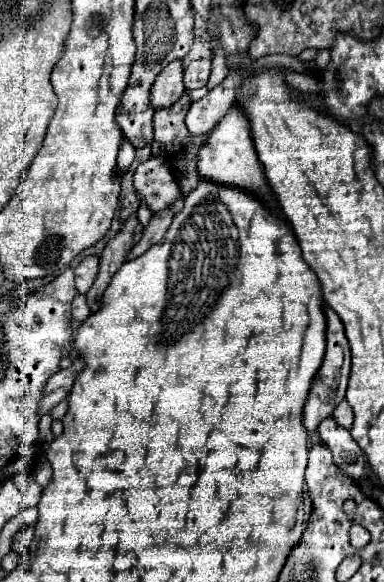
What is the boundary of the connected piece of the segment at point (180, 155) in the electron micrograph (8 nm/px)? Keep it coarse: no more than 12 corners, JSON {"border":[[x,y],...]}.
{"border":[[182,96],[154,114],[154,140],[180,190],[198,184],[196,154],[206,136],[192,136]]}

